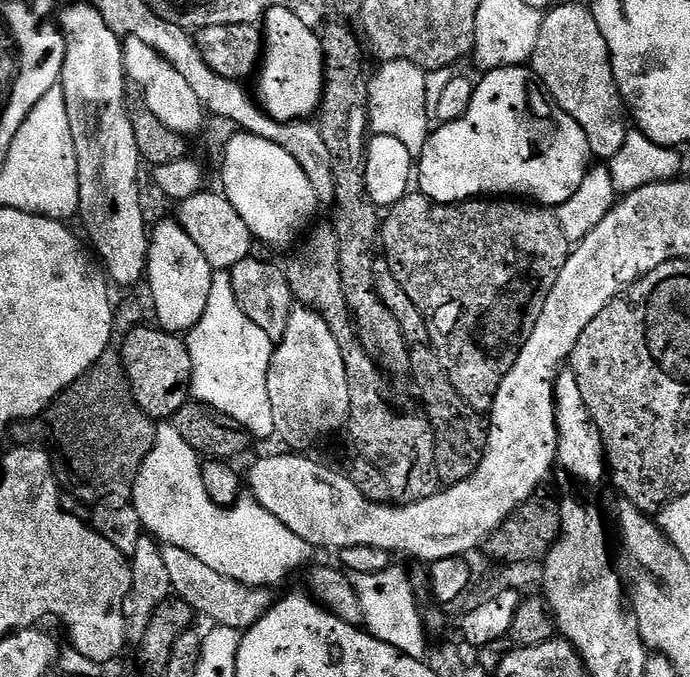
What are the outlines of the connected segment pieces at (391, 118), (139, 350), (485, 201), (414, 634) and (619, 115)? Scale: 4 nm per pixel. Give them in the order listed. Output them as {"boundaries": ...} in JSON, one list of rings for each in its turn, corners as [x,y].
{"boundaries":[[[[385,60],[368,82],[368,123],[377,136],[398,138],[414,158],[420,157],[430,135],[429,73],[405,60]]],[[[137,326],[123,337],[122,346],[119,345],[120,357],[124,359],[124,369],[128,375],[128,381],[132,387],[134,398],[138,406],[147,416],[151,416],[157,422],[167,421],[175,417],[176,412],[183,404],[189,403],[192,391],[192,363],[188,353],[188,345],[175,332],[166,332],[159,326]]],[[[419,190],[409,191],[397,204],[387,209],[380,225],[379,243],[382,245],[383,259],[388,261],[394,278],[402,285],[402,290],[410,294],[414,306],[422,310],[422,318],[426,318],[428,327],[428,342],[438,354],[438,362],[442,362],[442,370],[446,370],[446,378],[474,406],[481,414],[487,413],[492,407],[494,398],[498,394],[498,386],[502,386],[502,378],[506,378],[508,371],[514,366],[522,346],[526,346],[526,338],[534,330],[538,322],[538,314],[542,314],[542,306],[546,306],[546,298],[550,298],[550,290],[554,290],[554,282],[558,282],[558,274],[562,274],[562,266],[566,266],[570,242],[566,234],[562,234],[562,226],[558,222],[555,211],[551,207],[541,206],[535,202],[521,202],[516,198],[477,198],[462,200],[459,204],[439,204],[425,196]]],[[[397,566],[378,573],[362,573],[354,580],[358,598],[361,600],[363,627],[382,642],[394,646],[415,660],[424,660],[430,651],[429,637],[421,620],[421,605],[416,605],[417,589],[412,587],[411,575]]],[[[560,4],[547,9],[544,12],[544,21],[538,30],[538,46],[534,46],[534,54],[530,61],[531,71],[534,73],[535,79],[539,81],[545,92],[552,97],[552,101],[562,110],[566,110],[566,114],[570,114],[570,118],[574,118],[574,122],[578,122],[578,126],[582,126],[582,134],[586,134],[586,142],[588,143],[588,151],[593,157],[596,156],[597,161],[607,162],[614,158],[614,154],[618,154],[618,150],[622,150],[622,142],[626,142],[626,134],[630,131],[630,116],[626,111],[624,99],[620,97],[620,91],[616,85],[614,78],[614,70],[612,69],[612,59],[610,58],[610,50],[606,46],[606,38],[602,38],[602,30],[598,30],[598,22],[594,18],[591,7],[583,8],[580,4]]]]}

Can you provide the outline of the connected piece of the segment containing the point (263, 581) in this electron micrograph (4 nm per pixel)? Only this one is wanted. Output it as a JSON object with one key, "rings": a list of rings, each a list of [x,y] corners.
{"rings":[[[164,422],[157,427],[154,450],[146,454],[146,462],[142,462],[142,470],[138,470],[138,478],[130,489],[139,527],[145,533],[151,534],[161,545],[188,550],[203,565],[210,566],[227,578],[239,580],[248,587],[268,588],[280,584],[295,568],[307,562],[308,555],[314,552],[312,545],[294,534],[294,530],[284,526],[255,498],[241,498],[231,507],[212,502],[202,480],[201,463],[198,453],[190,447],[186,438],[182,438],[182,434],[178,434],[175,423]]]}

